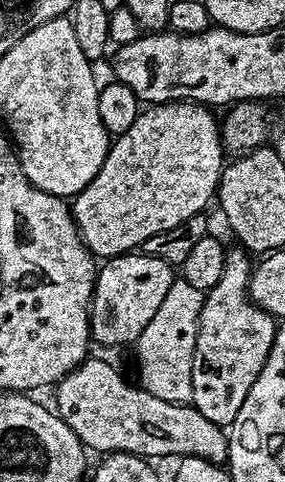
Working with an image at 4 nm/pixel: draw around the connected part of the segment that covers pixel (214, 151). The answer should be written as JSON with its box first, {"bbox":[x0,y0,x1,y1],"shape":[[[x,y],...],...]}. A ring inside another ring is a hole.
{"bbox":[72,101,223,258],"shape":[[[179,101],[153,103],[148,107],[150,109],[142,108],[128,131],[120,134],[114,140],[117,141],[114,145],[112,142],[108,146],[95,177],[72,198],[73,221],[81,232],[81,242],[89,248],[94,258],[119,257],[122,253],[144,246],[141,245],[144,241],[168,229],[179,228],[184,221],[191,220],[209,200],[214,200],[217,186],[222,180],[223,145],[215,136],[215,125],[200,113],[200,108]],[[181,133],[185,137],[193,137],[193,141],[181,141]]]}

